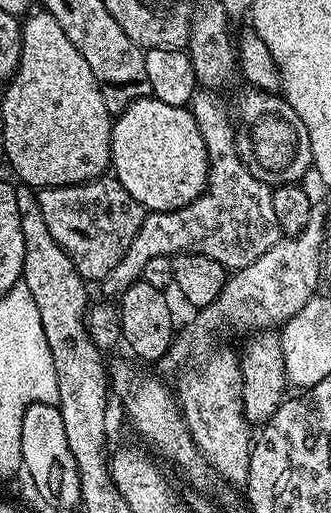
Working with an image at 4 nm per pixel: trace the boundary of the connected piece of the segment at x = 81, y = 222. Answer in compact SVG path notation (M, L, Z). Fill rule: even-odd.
M110 175L85 181L83 185L42 187L37 190L36 196L44 223L48 223L48 231L52 231L56 243L64 247L68 259L72 259L76 271L87 283L101 282L108 271L120 263L148 212Z

